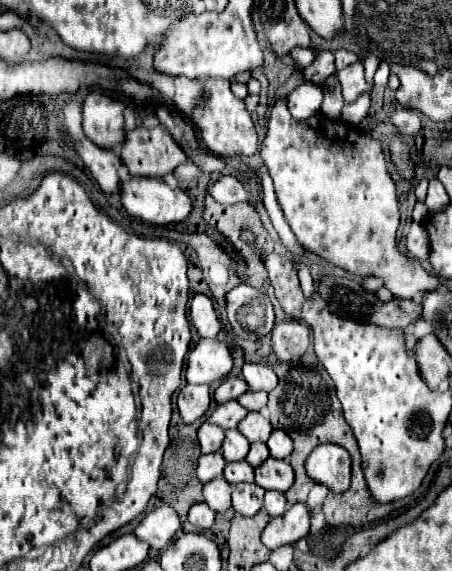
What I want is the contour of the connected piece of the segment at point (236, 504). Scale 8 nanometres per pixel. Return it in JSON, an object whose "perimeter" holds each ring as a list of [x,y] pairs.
{"perimeter":[[[238,484],[232,492],[232,508],[242,516],[254,516],[262,508],[264,490],[258,484]]]}

